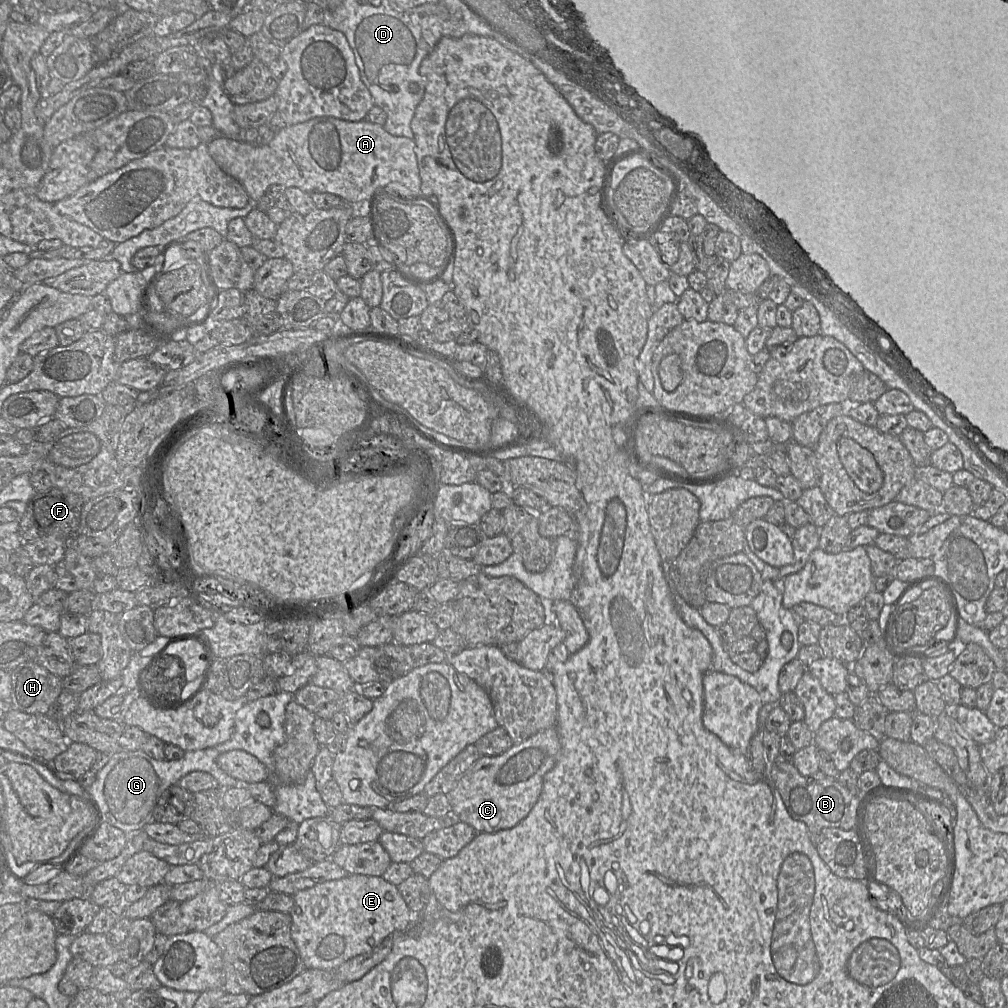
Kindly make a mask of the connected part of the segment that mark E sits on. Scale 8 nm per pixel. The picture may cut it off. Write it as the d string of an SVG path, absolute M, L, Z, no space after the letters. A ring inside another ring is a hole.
M349 874L292 896L291 936L306 969L336 970L342 963L371 952L386 937L395 937L414 923L414 914L398 887L382 876Z

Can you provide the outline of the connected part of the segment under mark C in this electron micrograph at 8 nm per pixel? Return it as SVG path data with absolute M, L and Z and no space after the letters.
M555 726L542 730L527 740L514 744L497 756L481 756L459 779L456 787L447 794L454 819L462 821L477 833L493 833L510 829L521 822L537 802L543 787L543 779L556 764L561 750Z

